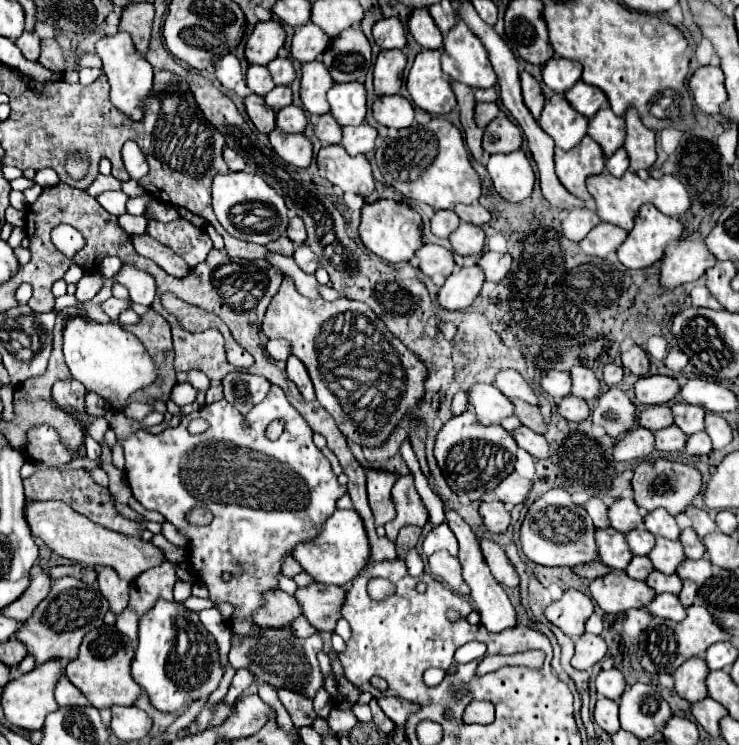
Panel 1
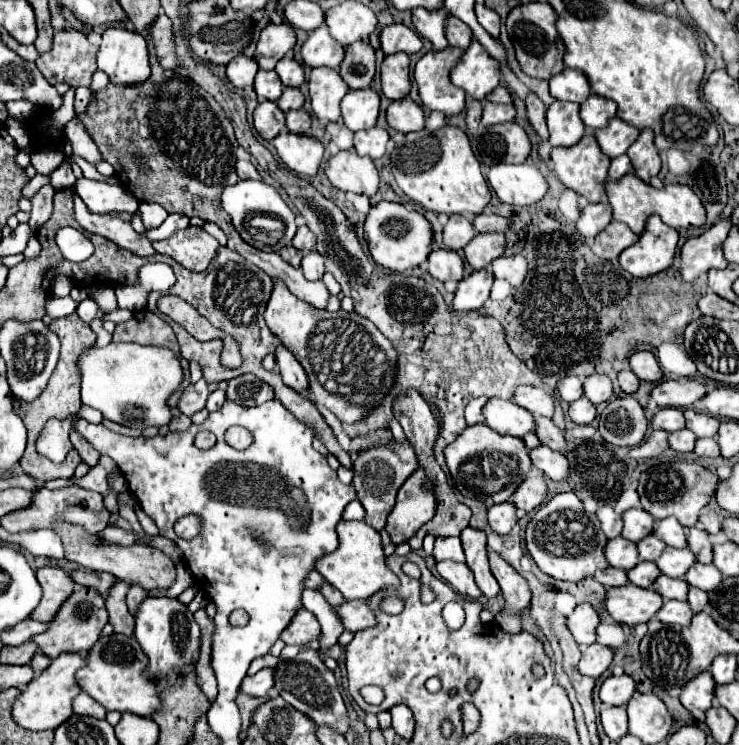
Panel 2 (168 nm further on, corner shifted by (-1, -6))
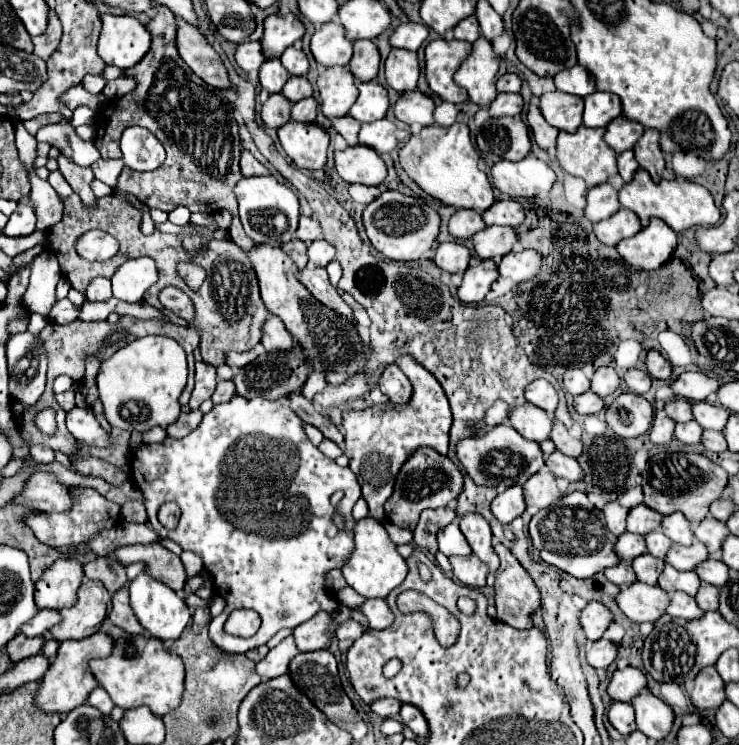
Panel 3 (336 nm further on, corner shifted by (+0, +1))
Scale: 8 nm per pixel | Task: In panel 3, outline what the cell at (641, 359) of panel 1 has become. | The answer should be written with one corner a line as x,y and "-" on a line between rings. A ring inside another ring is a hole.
650,349
648,353
646,353
646,369
648,369
648,373
654,377
654,379
670,379
670,375
672,375
672,367
670,367
670,363
658,353
658,351
654,351
654,349

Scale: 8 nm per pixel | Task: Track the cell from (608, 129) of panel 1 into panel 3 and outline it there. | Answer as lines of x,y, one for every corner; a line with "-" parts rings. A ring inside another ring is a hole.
620,115
616,117
608,127
606,127
606,135
604,141
616,151
622,153
626,149
632,149
636,145
636,141
640,139
640,135
644,133
644,127
636,121
630,121
628,117

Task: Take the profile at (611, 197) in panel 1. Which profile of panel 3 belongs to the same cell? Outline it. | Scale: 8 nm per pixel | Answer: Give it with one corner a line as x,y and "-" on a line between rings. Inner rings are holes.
638,169
638,173
632,177
632,181
624,183
624,187
618,191
618,197
620,197
620,205
624,209
634,211
640,217
640,223
644,227
648,225
650,217
660,217
676,233
686,231
688,227
694,227
694,225
708,227
708,225
716,225
720,221
720,211
714,205
714,199
708,193
708,189
704,189
698,183
686,181
686,179
674,179
674,181
662,179
660,183
654,183
650,179
648,171
644,171
644,169

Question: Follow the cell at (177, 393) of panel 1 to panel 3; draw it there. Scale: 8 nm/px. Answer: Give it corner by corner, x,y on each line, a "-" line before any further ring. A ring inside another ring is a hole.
196,363
196,387
192,391
192,397
190,397
190,409
198,409
202,405
202,401
210,399
212,393
214,393
214,387
216,387
216,369
208,363

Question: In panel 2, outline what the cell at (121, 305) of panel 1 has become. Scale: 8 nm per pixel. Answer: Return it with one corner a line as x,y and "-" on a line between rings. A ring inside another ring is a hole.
87,298
87,300
83,300
79,306
77,306
77,316
83,320
83,322
91,322
93,318
103,318
103,312
97,308
97,304
91,300
91,298

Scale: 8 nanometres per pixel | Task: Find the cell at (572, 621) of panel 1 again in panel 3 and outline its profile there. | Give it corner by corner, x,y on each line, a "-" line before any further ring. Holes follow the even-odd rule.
590,601
580,615
580,625
586,633
588,641
596,641
602,637
606,627
612,623
612,613
598,601

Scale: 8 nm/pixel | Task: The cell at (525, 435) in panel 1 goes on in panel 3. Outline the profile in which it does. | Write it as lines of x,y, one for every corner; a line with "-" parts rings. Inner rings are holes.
558,449
552,451
550,455
546,455
544,461
546,461
546,467
548,467
556,477
564,477
564,479
568,479
568,481
578,481
578,479
582,479
582,475
584,475
582,469
580,469
580,465
578,465
578,461
576,461
574,457
568,457
568,455
560,453

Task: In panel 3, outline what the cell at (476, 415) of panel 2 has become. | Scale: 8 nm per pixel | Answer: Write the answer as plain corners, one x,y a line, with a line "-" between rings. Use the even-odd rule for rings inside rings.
496,401
496,403
488,409
488,413
484,415
484,423
490,425
490,427
494,427
494,425
498,425
498,423
504,423
504,421
506,421
506,415
508,415
508,405
506,405
504,401

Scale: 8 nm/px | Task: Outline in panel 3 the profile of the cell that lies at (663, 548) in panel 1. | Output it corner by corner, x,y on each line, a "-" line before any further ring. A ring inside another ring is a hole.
694,541
692,545
678,545
674,543
672,549
666,553
664,561
668,565
672,565
674,569
680,569
680,571
690,571
694,569
700,561
704,561
708,557
708,551
704,549
704,545
700,541

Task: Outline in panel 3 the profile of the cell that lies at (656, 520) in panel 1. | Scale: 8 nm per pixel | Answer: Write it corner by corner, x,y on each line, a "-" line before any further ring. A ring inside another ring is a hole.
676,511
672,515
666,515
662,519
662,531
666,537
670,537
674,543
680,545
692,545
694,543
694,533
692,533
692,525
688,523
688,519

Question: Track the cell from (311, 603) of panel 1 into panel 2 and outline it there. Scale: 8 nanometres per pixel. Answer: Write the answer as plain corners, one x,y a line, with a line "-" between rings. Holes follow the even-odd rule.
347,600
345,604
335,606
335,612
345,624
345,630
351,630
351,632
367,630
377,624
373,610
367,606
367,602
361,602
361,600

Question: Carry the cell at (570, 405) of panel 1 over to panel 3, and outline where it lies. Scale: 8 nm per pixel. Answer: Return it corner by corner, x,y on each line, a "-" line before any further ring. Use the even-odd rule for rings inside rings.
586,391
586,393
574,397
574,409
580,415
594,415
594,413
600,413
604,409
604,401
596,393

